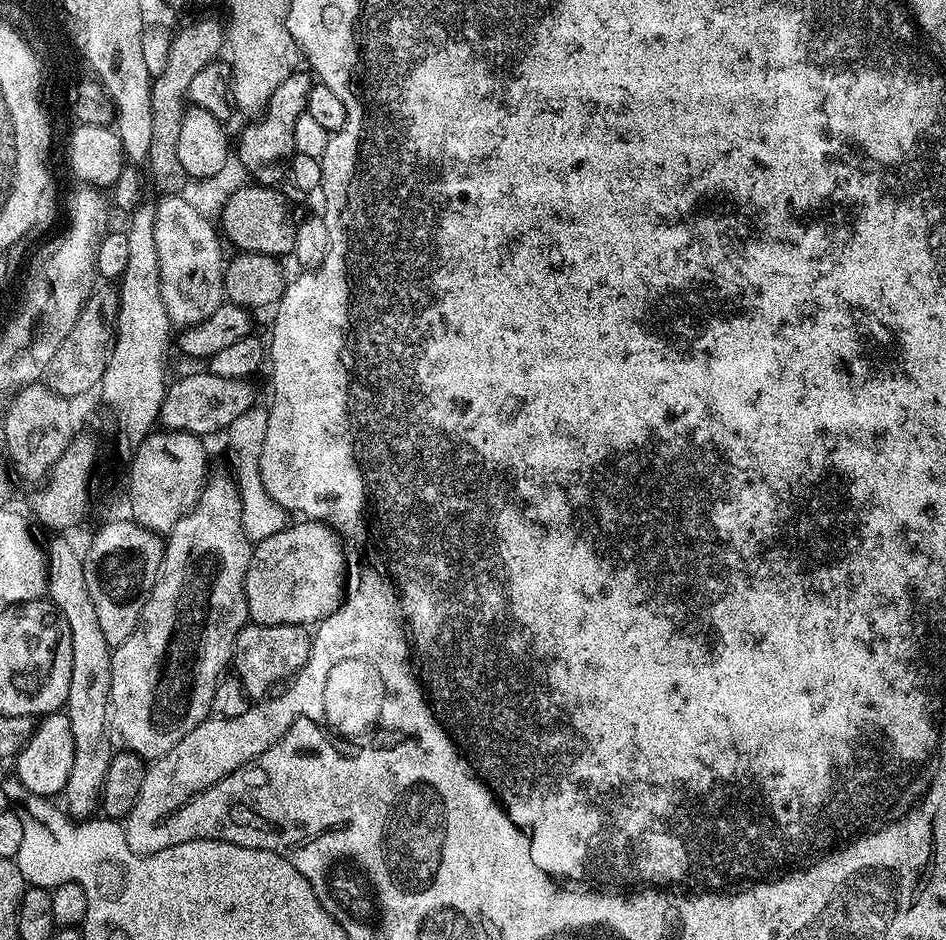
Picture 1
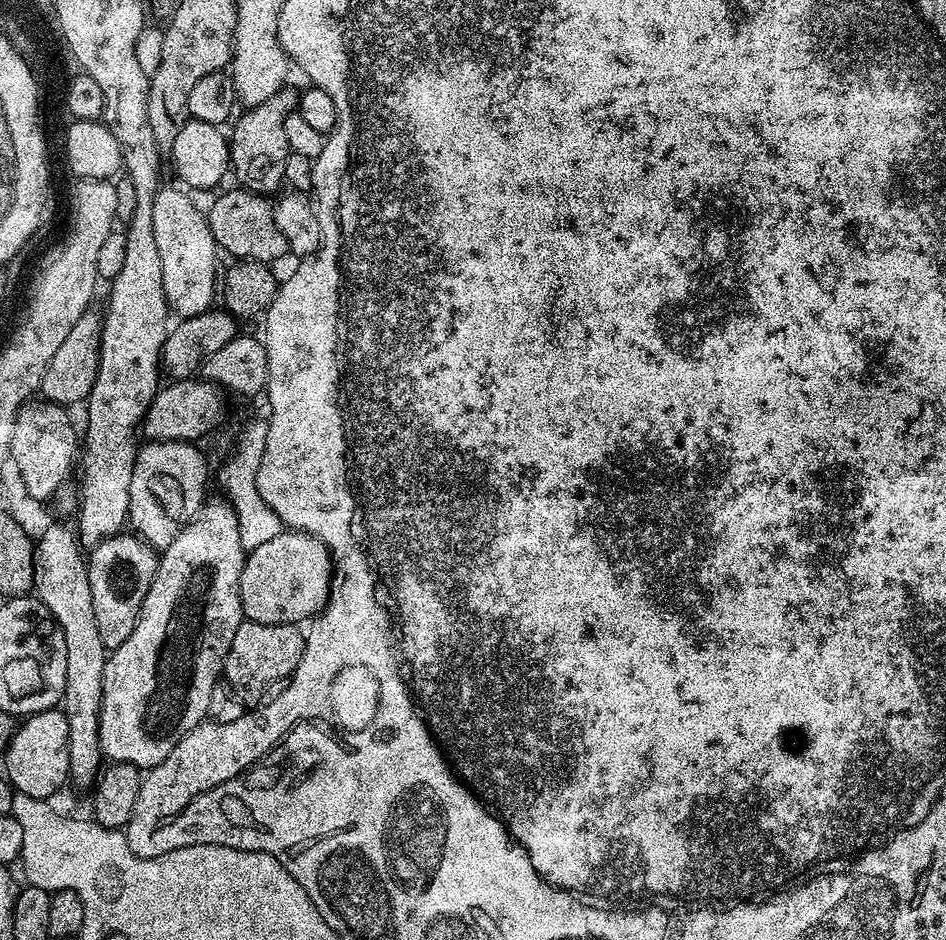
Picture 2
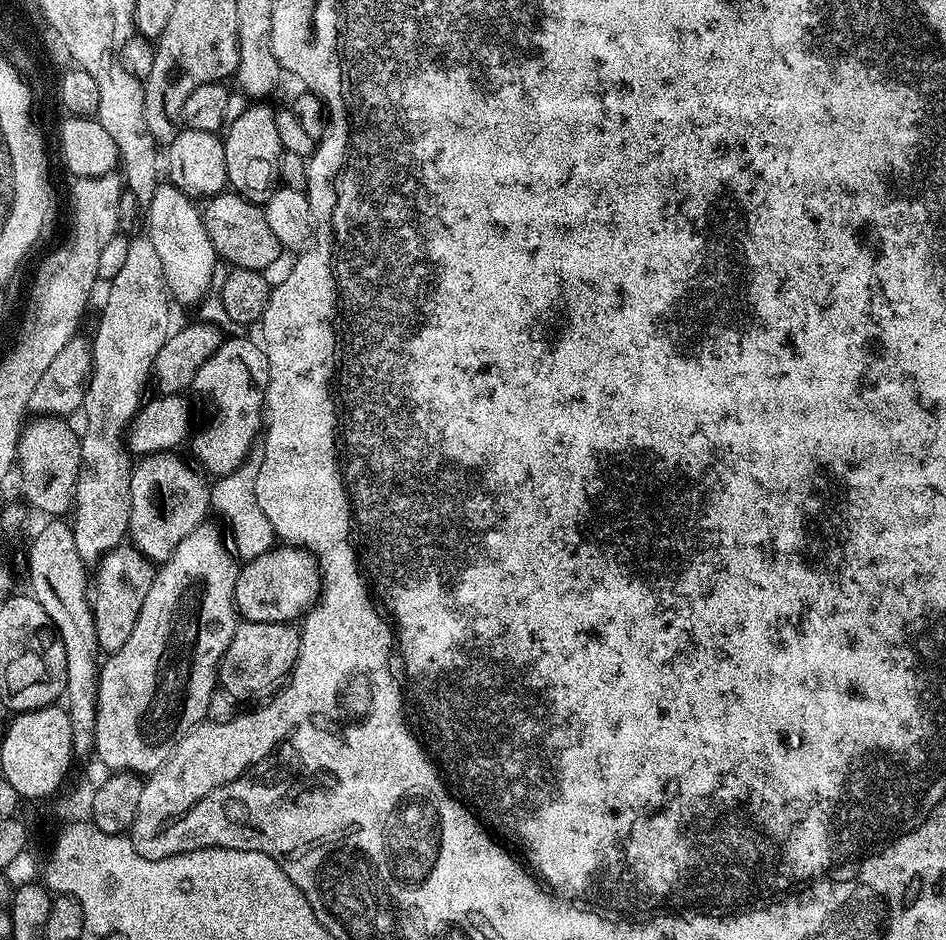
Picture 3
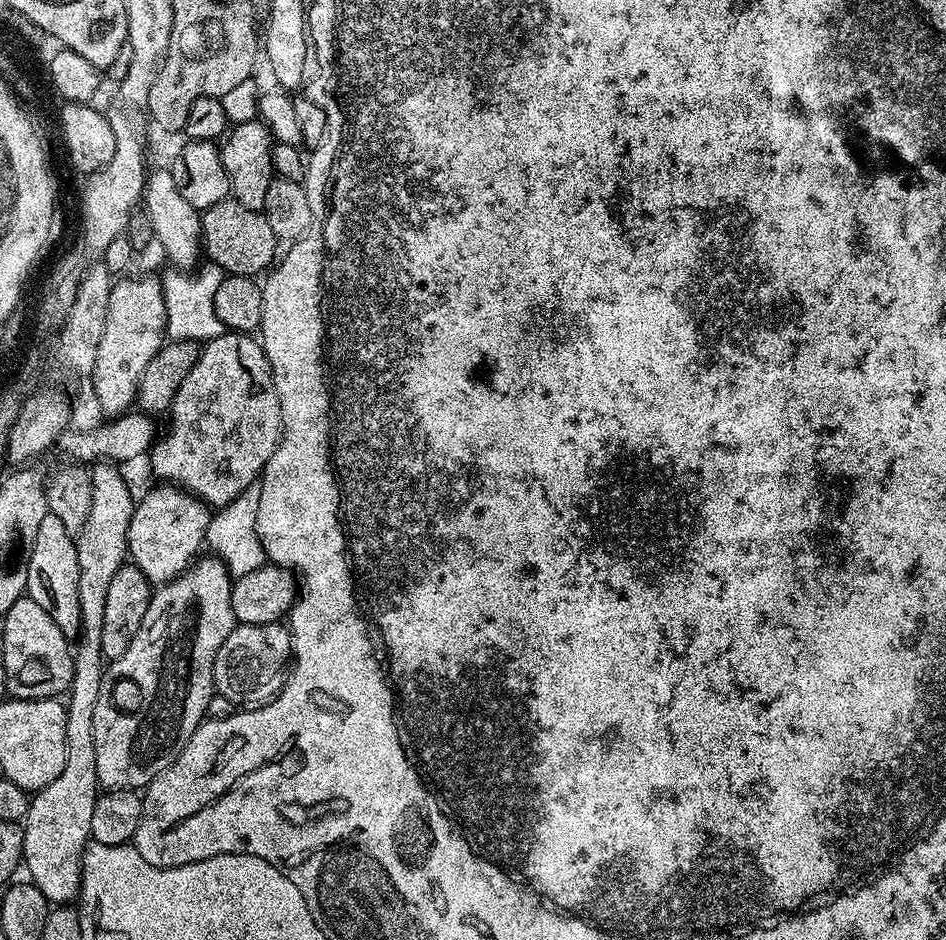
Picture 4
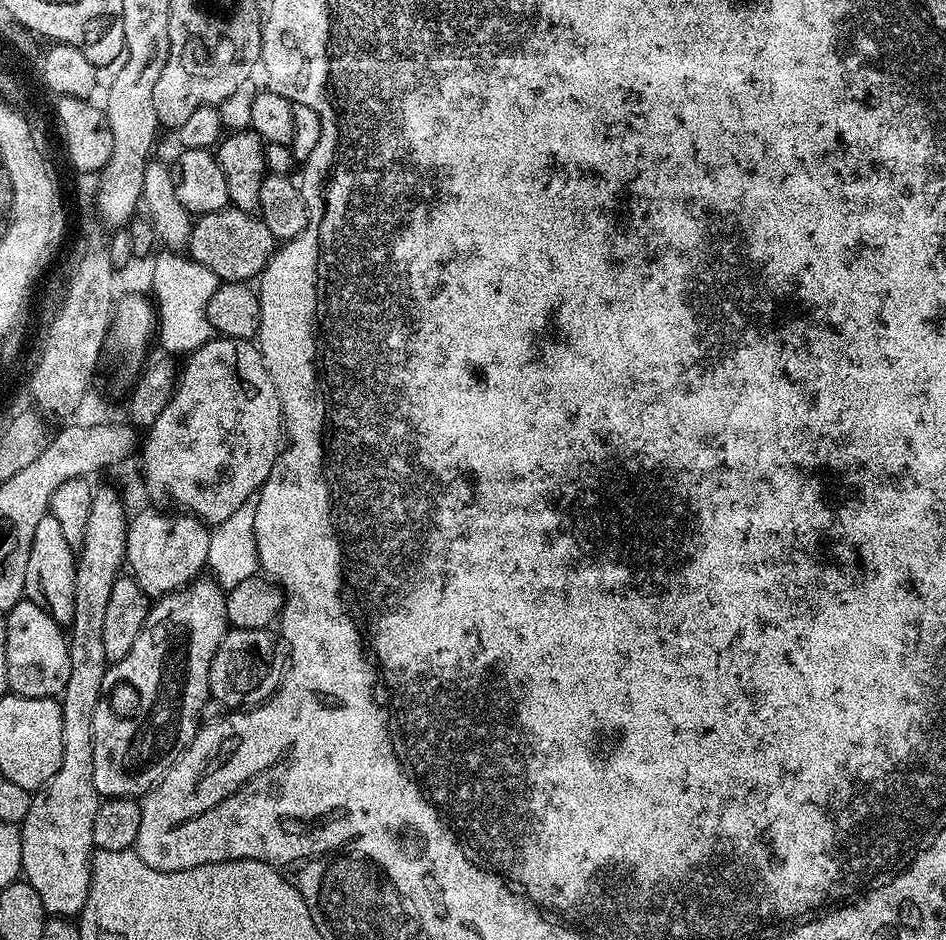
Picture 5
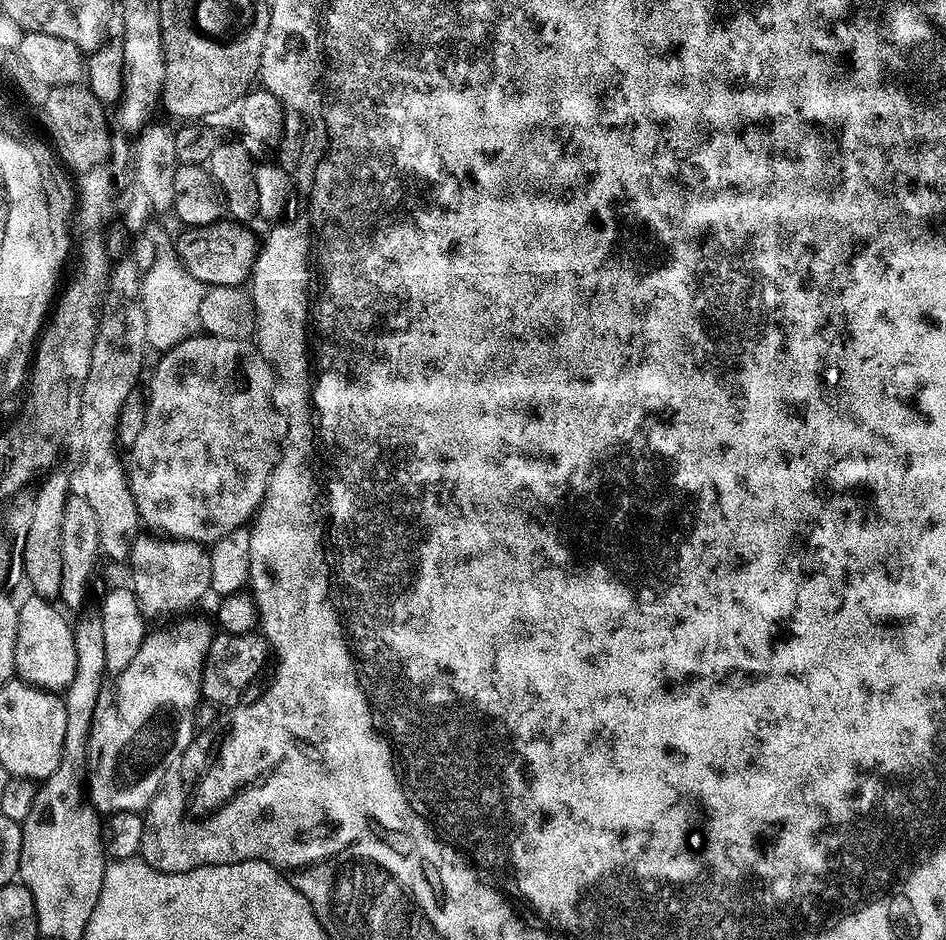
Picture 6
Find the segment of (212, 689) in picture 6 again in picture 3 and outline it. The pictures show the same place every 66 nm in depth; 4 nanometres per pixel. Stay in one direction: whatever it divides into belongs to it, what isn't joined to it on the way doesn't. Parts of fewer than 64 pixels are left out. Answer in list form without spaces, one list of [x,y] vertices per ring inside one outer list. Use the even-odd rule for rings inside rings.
[[[244,620],[237,623],[234,638],[230,638],[230,646],[226,646],[226,654],[222,654],[220,659],[219,687],[239,702],[252,700],[259,692],[266,691],[271,684],[279,685],[295,668],[299,653],[300,628],[295,623]]]

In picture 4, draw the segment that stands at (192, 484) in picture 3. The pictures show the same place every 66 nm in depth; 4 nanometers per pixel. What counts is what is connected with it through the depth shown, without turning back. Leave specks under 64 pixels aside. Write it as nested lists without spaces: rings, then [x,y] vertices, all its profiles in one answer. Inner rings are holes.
[[[160,482],[157,485],[157,488],[150,489],[141,500],[139,497],[132,510],[128,531],[128,554],[131,563],[135,564],[138,570],[142,570],[142,574],[146,574],[153,586],[168,584],[174,578],[178,578],[201,555],[208,539],[210,519],[209,505],[203,500],[171,482]]]

